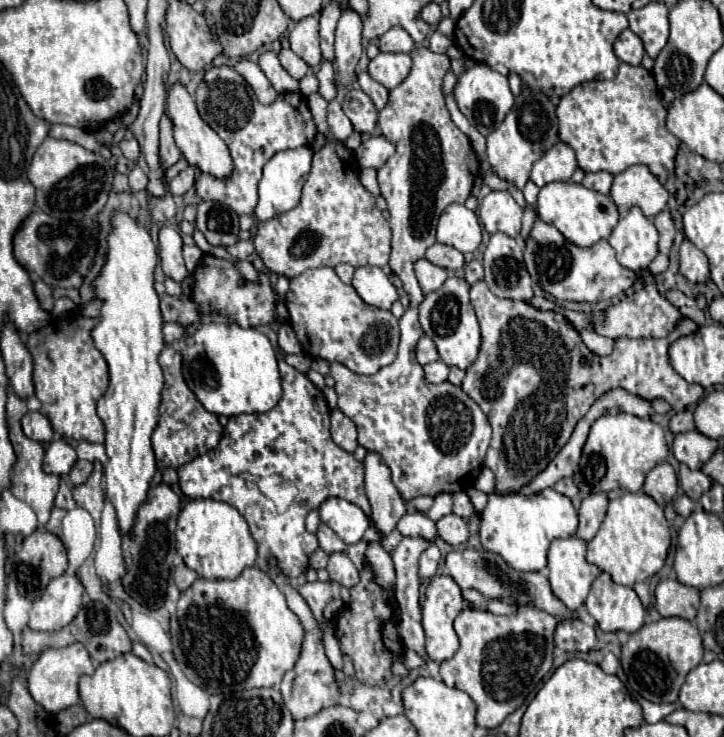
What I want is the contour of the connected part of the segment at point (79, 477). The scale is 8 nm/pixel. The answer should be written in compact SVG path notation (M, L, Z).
M76 461L76 465L70 471L70 481L72 485L84 483L92 473L92 461Z

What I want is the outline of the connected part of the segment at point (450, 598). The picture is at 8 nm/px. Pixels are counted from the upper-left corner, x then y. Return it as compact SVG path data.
M434 575L426 587L426 599L422 605L422 627L426 633L426 653L430 659L442 663L444 659L450 659L458 651L458 635L454 633L452 621L458 617L460 611L470 609L472 605L462 597L460 587L454 583L448 575Z

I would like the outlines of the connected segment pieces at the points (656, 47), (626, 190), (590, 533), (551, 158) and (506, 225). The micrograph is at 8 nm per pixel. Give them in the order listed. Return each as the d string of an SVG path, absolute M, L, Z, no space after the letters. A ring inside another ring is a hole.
M650 1L646 7L630 11L628 21L630 31L642 39L646 53L656 59L668 41L668 7L664 3Z
M632 165L614 177L610 197L616 203L620 217L624 217L630 207L640 207L642 213L652 219L664 211L668 191L654 175L650 175L648 167Z
M590 495L582 501L580 505L580 525L576 529L576 537L580 537L582 541L592 541L594 535L598 533L604 515L606 515L606 507L608 507L608 497L606 495Z
M556 143L540 161L534 163L530 179L538 187L544 187L556 181L568 181L576 171L576 167L578 165L576 165L574 151L564 143Z
M490 191L478 207L478 219L488 233L502 231L510 237L518 237L522 213L524 211L508 191Z

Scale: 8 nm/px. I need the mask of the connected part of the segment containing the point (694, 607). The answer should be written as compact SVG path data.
M670 579L658 583L654 597L656 597L654 607L662 617L682 617L694 621L700 607L698 589Z

